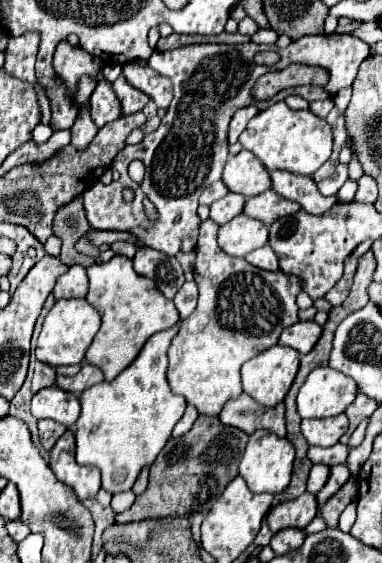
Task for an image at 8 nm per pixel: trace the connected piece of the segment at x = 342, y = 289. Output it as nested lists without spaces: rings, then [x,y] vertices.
[[[350,256],[350,258],[346,258],[346,262],[344,262],[344,276],[340,278],[340,282],[324,296],[332,306],[340,306],[344,300],[346,300],[346,294],[348,294],[348,290],[350,290],[350,286],[352,286],[352,278],[354,278],[354,272],[356,272],[356,264],[358,264],[358,258],[356,256]]]

